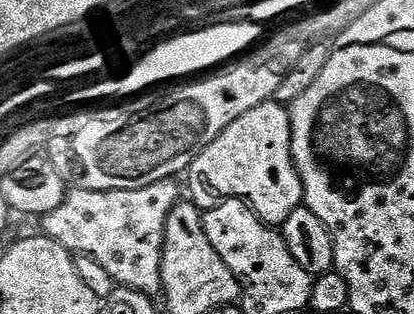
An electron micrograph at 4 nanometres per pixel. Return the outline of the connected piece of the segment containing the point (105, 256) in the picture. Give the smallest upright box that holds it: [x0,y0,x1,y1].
[43,179,179,296]

